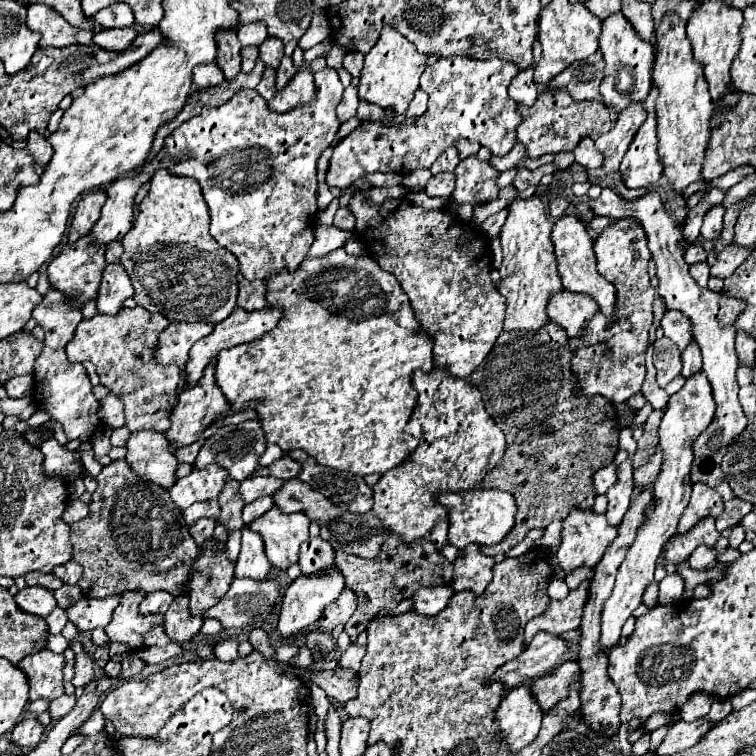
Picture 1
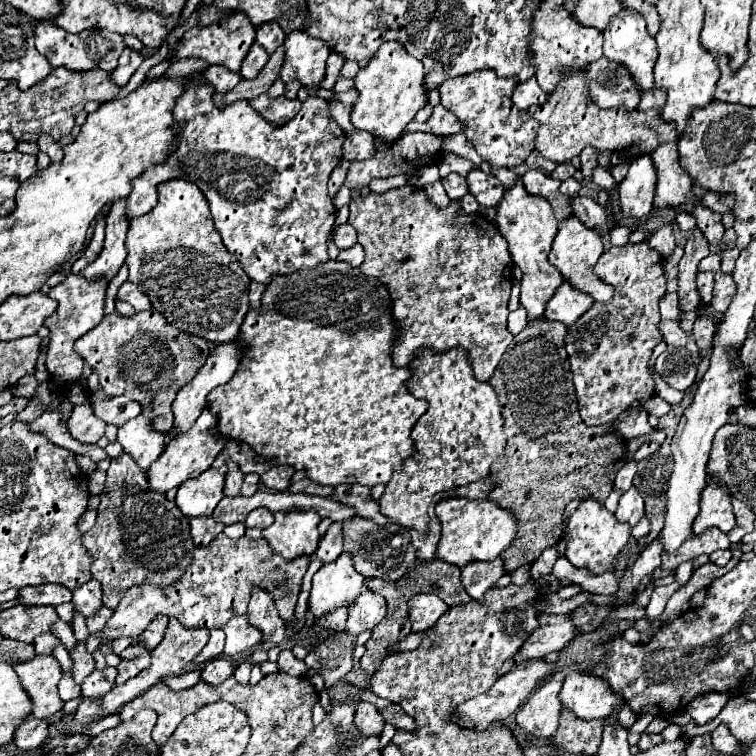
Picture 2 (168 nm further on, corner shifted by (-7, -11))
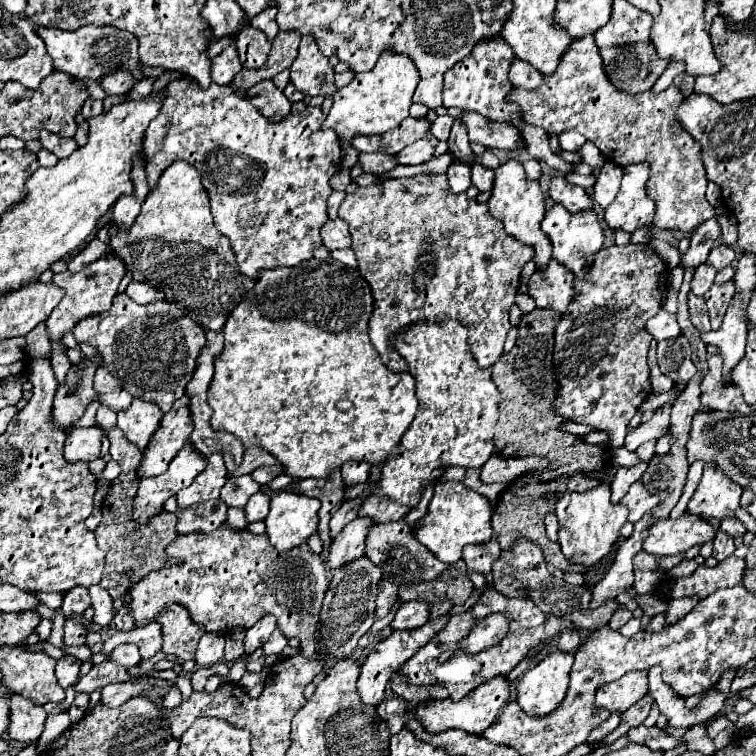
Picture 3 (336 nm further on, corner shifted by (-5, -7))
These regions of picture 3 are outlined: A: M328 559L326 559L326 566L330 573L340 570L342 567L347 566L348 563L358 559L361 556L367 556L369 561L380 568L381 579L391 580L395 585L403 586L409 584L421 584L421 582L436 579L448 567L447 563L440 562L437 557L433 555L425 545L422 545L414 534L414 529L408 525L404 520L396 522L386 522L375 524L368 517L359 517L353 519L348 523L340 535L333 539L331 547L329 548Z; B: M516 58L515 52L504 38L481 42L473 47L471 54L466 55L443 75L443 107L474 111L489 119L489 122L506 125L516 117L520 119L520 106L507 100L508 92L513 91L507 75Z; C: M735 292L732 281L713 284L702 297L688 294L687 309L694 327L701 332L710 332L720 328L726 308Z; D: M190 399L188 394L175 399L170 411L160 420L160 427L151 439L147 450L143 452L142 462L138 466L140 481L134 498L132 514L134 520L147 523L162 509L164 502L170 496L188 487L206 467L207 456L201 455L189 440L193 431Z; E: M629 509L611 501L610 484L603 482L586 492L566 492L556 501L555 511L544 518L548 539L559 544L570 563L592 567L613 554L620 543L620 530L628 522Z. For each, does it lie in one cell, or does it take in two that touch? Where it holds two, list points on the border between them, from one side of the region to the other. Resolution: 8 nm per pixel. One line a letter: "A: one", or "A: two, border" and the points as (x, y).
A: two, border (374, 523), (365, 534), (365, 555)
B: one
C: two, border (703, 295), (706, 312), (712, 329)
D: two, border (188, 439), (175, 452), (164, 472), (140, 478)
E: two, border (555, 511), (559, 526), (557, 529), (557, 542)

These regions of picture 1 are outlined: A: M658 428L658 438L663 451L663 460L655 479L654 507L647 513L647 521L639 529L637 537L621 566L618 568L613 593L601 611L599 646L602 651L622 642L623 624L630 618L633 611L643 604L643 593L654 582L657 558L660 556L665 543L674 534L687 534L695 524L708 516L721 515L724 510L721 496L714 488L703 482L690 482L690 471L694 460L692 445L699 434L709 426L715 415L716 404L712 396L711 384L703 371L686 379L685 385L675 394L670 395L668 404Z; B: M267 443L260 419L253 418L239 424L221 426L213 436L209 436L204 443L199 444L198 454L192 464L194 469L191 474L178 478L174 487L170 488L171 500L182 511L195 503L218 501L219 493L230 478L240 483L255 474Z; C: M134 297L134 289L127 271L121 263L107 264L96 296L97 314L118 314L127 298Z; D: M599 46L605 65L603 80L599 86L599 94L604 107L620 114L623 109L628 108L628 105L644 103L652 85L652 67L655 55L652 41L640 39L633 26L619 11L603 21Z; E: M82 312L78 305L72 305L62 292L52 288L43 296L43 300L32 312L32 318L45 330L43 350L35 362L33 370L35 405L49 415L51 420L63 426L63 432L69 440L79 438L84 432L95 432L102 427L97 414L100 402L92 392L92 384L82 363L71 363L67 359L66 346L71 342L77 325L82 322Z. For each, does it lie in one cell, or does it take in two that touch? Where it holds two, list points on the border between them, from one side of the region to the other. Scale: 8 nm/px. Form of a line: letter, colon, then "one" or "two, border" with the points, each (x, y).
A: two, border (692, 485), (689, 499), (676, 524), (676, 533)
B: two, border (194, 469), (203, 469), (214, 461), (230, 477)
C: one
D: one
E: one

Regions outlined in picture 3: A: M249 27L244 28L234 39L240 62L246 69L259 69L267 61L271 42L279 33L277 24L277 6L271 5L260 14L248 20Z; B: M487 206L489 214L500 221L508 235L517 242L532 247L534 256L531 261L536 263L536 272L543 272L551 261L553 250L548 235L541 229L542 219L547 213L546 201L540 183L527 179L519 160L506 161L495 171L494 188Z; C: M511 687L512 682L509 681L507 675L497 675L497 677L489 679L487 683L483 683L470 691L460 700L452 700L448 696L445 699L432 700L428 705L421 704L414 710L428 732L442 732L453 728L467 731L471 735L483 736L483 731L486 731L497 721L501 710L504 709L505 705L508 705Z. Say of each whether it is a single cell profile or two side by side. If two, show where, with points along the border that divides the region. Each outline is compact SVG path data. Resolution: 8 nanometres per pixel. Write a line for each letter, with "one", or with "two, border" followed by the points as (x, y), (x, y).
A: two, border (249, 26), (254, 26), (271, 41)
B: one
C: one

